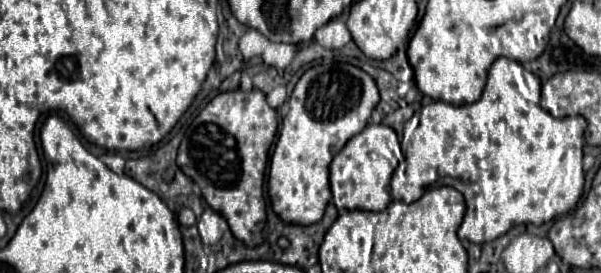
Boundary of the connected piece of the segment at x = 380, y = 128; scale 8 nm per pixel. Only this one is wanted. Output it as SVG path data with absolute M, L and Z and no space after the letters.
M368 124L360 134L352 136L330 164L330 188L338 210L384 210L390 204L390 178L399 162L404 160L399 137L386 124Z

